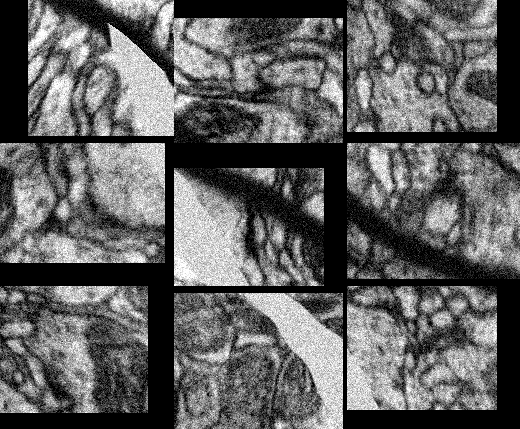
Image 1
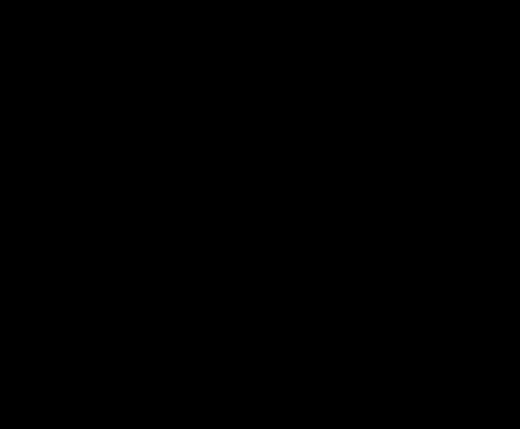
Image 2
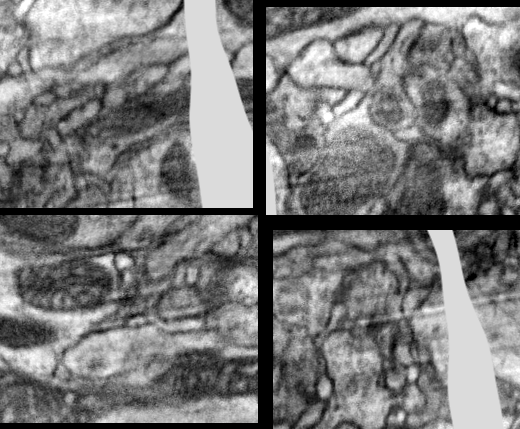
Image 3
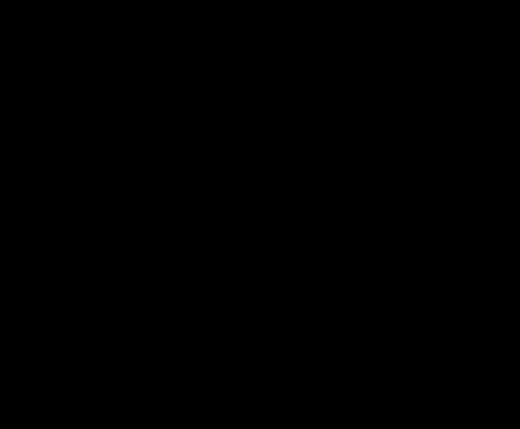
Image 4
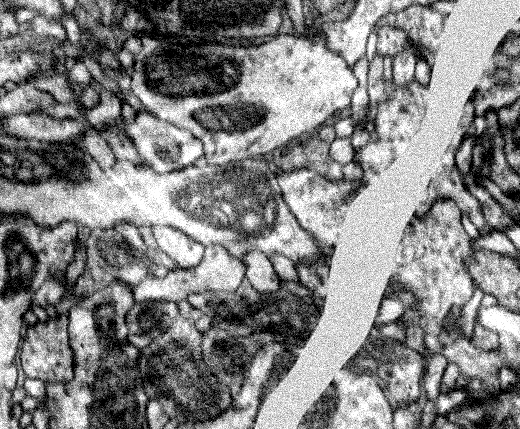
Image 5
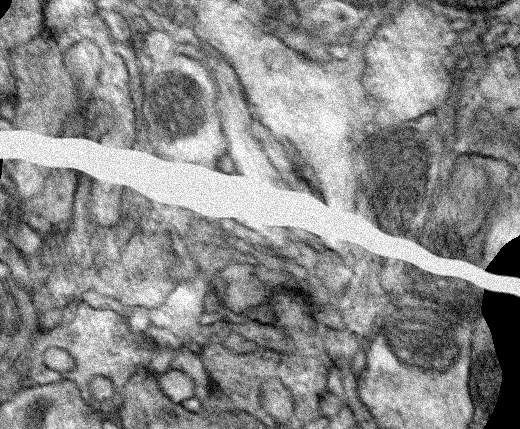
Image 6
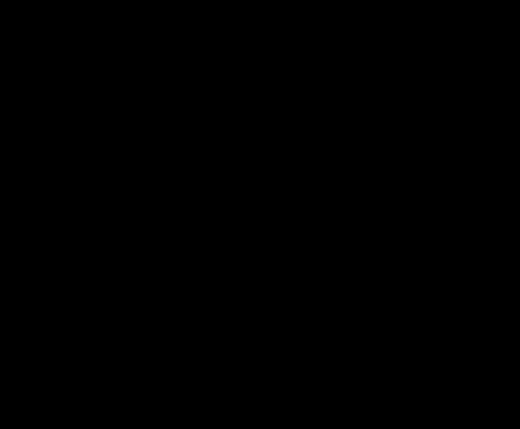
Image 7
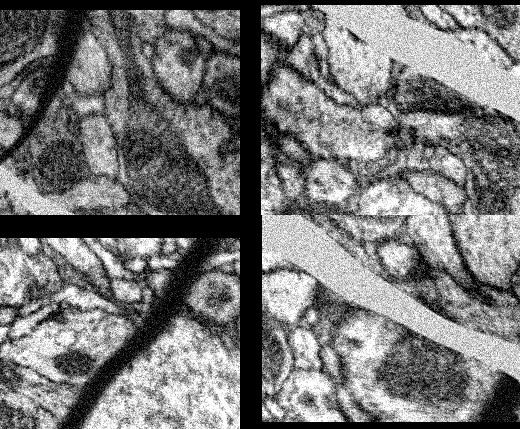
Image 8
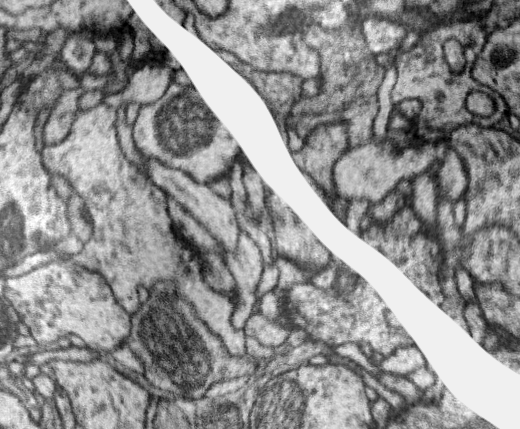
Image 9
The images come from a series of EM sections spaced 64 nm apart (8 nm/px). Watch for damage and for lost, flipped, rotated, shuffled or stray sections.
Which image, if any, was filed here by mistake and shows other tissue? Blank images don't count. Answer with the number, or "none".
8

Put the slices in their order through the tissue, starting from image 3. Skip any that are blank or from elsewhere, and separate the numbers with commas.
3, 5, 1, 6, 9

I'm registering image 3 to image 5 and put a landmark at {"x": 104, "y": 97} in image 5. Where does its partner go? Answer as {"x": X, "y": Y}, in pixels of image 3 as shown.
{"x": 154, "y": 312}

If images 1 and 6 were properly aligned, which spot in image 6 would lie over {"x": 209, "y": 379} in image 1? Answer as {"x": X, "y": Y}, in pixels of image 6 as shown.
{"x": 445, "y": 198}

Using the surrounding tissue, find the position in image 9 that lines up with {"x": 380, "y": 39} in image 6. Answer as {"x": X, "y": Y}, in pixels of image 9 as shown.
{"x": 51, "y": 273}

